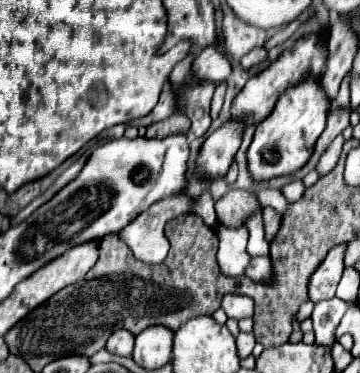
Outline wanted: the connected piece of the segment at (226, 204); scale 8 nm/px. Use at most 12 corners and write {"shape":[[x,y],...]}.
{"shape":[[229,190],[215,202],[217,220],[239,228],[259,202],[251,192]]}

